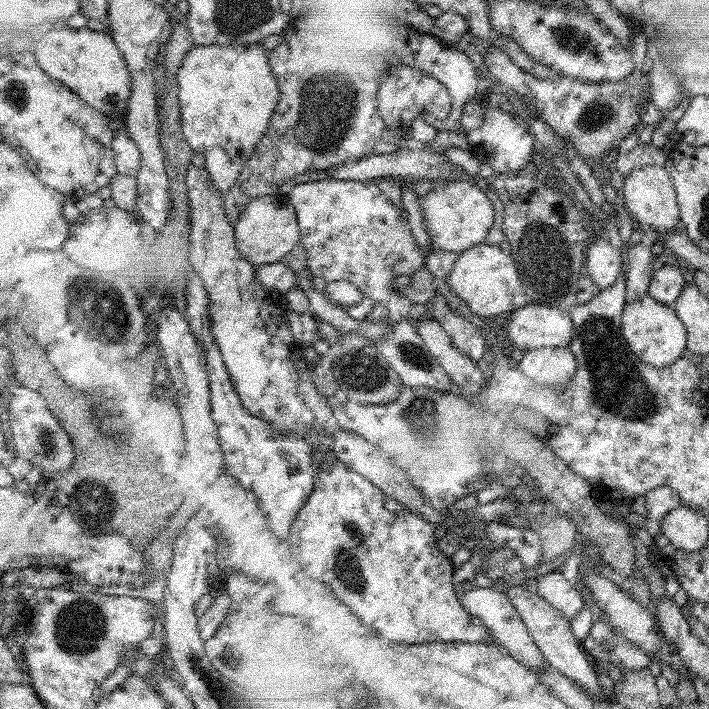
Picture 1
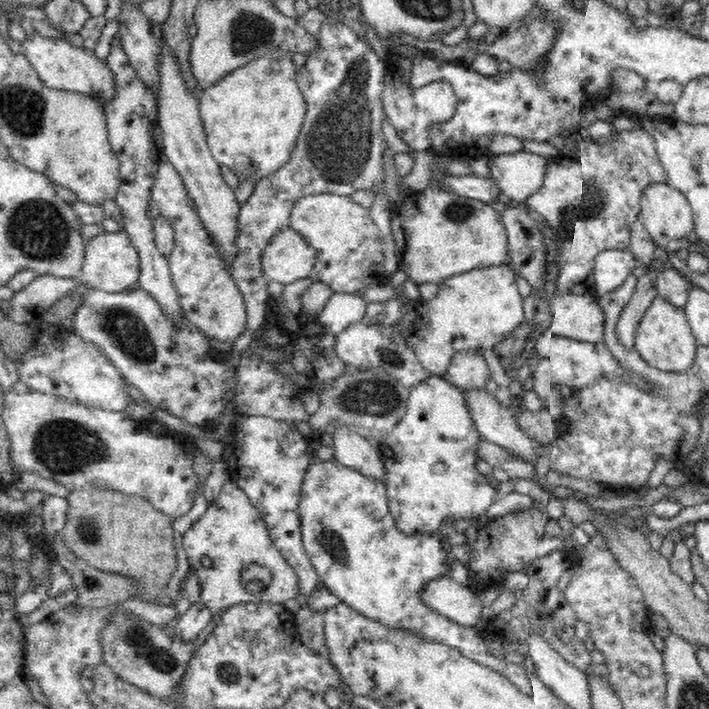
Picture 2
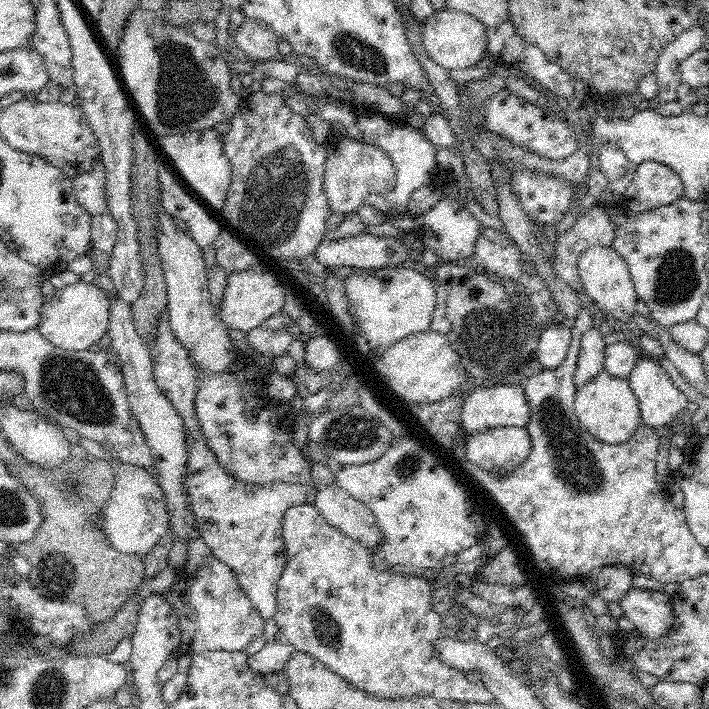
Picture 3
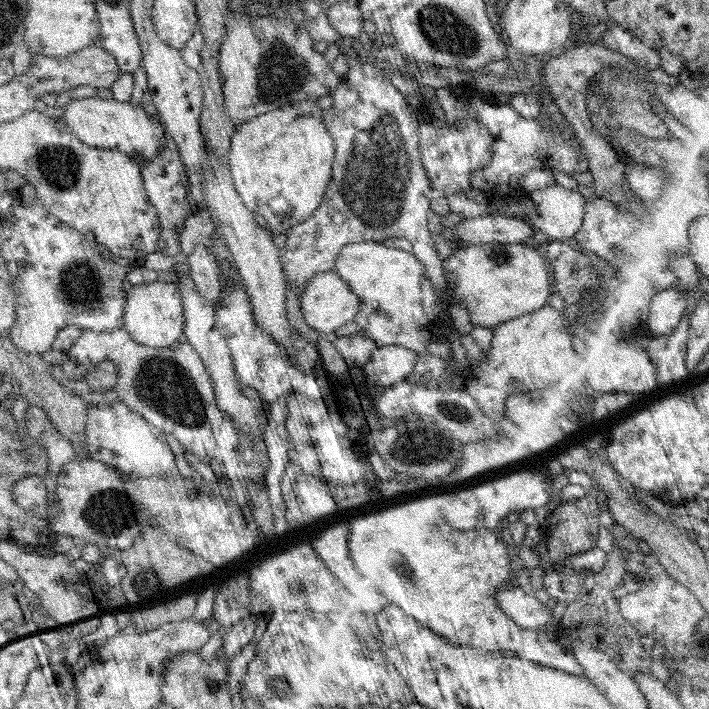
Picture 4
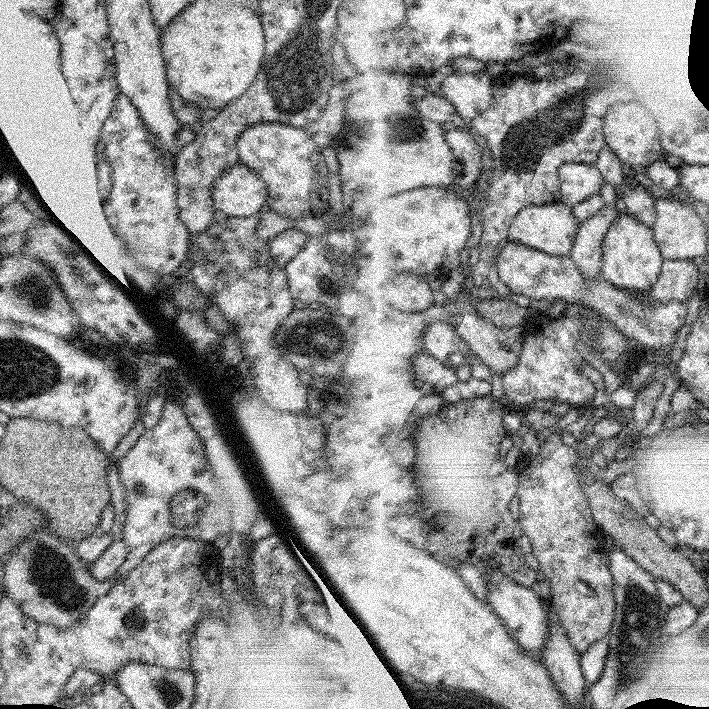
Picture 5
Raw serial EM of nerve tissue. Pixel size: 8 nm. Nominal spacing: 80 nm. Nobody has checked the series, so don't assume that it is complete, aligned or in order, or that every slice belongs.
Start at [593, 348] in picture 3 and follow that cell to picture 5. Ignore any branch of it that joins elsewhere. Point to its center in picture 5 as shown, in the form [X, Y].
[586, 252]

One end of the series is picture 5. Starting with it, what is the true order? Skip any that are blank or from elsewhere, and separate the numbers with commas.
5, 2, 4, 3, 1

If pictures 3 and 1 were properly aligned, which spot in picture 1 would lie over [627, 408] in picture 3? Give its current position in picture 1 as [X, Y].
[674, 335]

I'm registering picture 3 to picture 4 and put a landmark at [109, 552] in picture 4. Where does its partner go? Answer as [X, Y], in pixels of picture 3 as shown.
[17, 550]

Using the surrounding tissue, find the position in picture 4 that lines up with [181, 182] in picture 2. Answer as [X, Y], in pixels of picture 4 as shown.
[221, 230]

